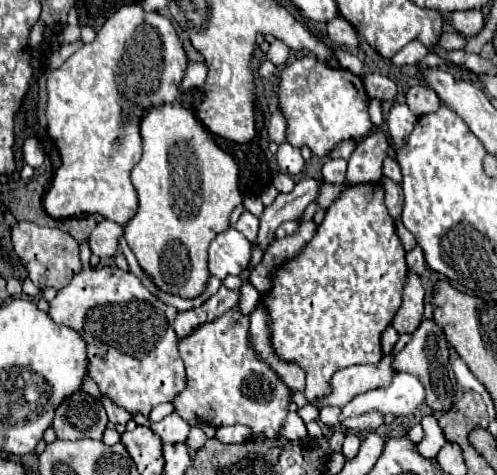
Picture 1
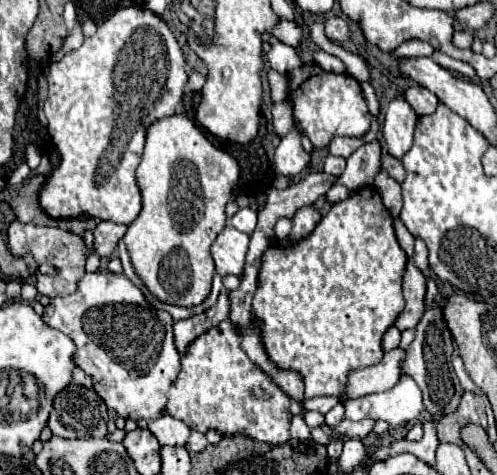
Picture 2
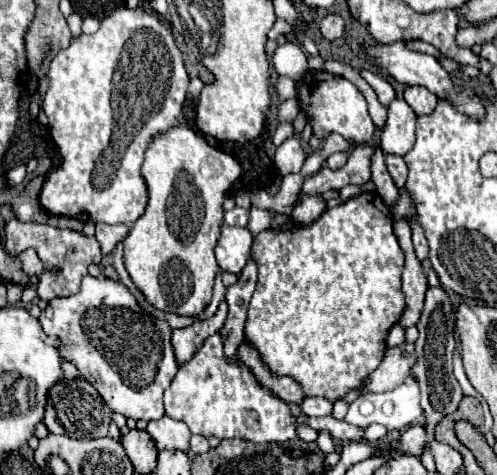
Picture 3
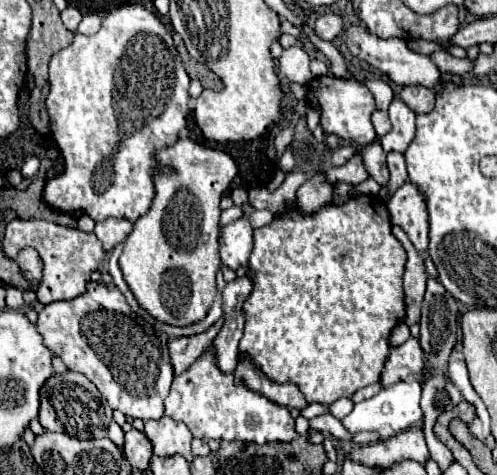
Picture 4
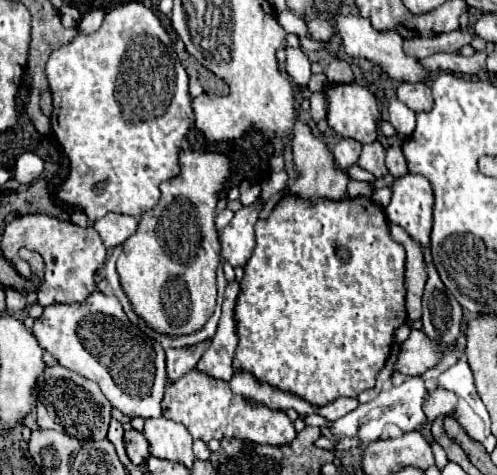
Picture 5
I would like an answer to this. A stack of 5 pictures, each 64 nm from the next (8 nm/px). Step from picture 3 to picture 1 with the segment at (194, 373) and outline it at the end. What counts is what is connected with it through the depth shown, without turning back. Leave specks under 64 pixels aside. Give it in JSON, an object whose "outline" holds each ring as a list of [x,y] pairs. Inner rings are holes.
{"outline":[[[232,308],[218,320],[200,326],[178,344],[186,366],[186,388],[176,394],[172,404],[174,412],[190,426],[196,426],[196,420],[214,428],[244,424],[256,438],[276,440],[280,438],[280,428],[288,414],[290,390],[248,346],[248,326],[250,318],[238,308]]]}

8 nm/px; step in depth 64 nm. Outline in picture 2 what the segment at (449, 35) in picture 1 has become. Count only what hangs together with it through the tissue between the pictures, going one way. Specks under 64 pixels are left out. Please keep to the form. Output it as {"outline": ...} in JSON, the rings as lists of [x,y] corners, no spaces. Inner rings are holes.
{"outline":[[[460,28],[454,32],[454,46],[458,46],[458,48],[470,48],[472,42],[474,42],[472,32],[468,32],[468,30],[460,30]]]}

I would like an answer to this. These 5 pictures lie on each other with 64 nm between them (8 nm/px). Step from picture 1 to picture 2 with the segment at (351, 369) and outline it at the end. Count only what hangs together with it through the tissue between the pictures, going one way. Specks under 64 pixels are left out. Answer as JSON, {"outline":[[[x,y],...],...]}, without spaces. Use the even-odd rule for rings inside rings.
{"outline":[[[394,348],[384,354],[380,364],[364,368],[364,370],[354,370],[348,376],[348,386],[346,392],[342,394],[342,402],[374,392],[384,392],[396,384],[402,376],[402,360],[406,356],[404,348]]]}

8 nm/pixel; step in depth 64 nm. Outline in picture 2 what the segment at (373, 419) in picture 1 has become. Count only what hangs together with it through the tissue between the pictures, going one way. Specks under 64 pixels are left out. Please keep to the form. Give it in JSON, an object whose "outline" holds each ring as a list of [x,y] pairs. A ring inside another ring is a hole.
{"outline":[[[342,420],[340,424],[336,424],[332,430],[335,430],[339,435],[349,438],[363,439],[369,434],[369,428],[374,427],[374,420],[362,420],[362,422],[352,422],[352,420]]]}

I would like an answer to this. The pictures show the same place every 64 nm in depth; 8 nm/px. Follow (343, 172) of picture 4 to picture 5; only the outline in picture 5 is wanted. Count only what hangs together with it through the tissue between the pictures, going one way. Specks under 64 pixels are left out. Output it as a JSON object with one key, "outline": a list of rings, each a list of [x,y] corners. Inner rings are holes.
{"outline":[[[354,164],[352,168],[348,168],[348,174],[350,174],[350,178],[352,180],[366,180],[366,182],[376,182],[376,176],[374,174],[370,174],[370,172],[366,172],[364,168],[360,168],[358,164]]]}

